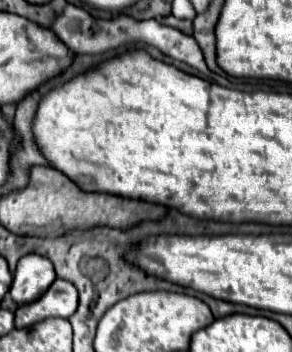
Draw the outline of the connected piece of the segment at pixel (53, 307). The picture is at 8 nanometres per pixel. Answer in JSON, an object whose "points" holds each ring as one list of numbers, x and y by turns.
{"points":[[54,280,50,290,32,304,20,306,16,310,16,328,28,328,44,318,70,318,78,306,78,292,74,284,66,280]]}

